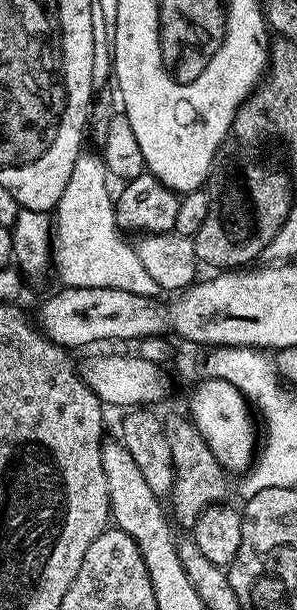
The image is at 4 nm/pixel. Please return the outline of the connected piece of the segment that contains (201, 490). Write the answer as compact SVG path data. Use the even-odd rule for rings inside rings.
M186 415L166 417L163 429L169 438L169 446L173 446L173 462L175 463L175 500L174 519L187 526L194 525L195 519L211 504L221 504L228 499L227 479L229 473L222 462L209 450L209 442L200 434Z

